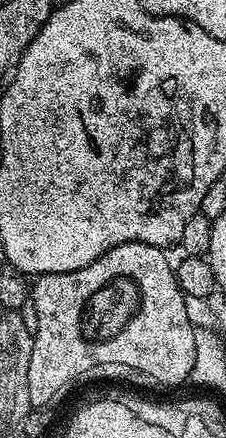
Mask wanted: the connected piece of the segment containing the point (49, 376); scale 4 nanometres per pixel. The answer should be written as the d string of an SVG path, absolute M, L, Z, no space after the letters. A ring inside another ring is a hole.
M127 241L121 245L116 245L113 249L107 249L94 263L82 267L78 271L66 271L65 273L42 273L31 282L30 285L30 309L36 312L36 325L34 321L34 336L32 339L32 354L30 355L30 375L28 376L28 386L30 387L30 403L32 406L52 405L55 397L59 395L60 389L66 386L66 378L72 377L72 373L80 373L80 369L87 369L93 363L100 365L99 361L124 361L124 365L140 365L140 369L148 369L148 373L153 373L160 377L161 387L170 385L180 385L187 382L192 376L194 367L194 335L197 326L192 325L188 318L188 305L184 292L178 287L176 282L176 270L173 262L168 262L168 257L163 248L159 245L147 245L141 241Z

